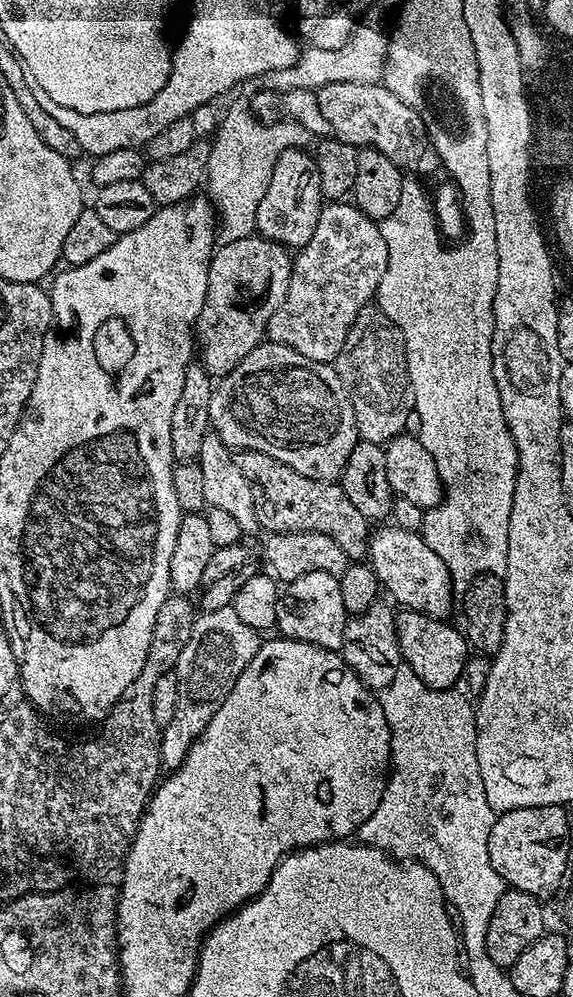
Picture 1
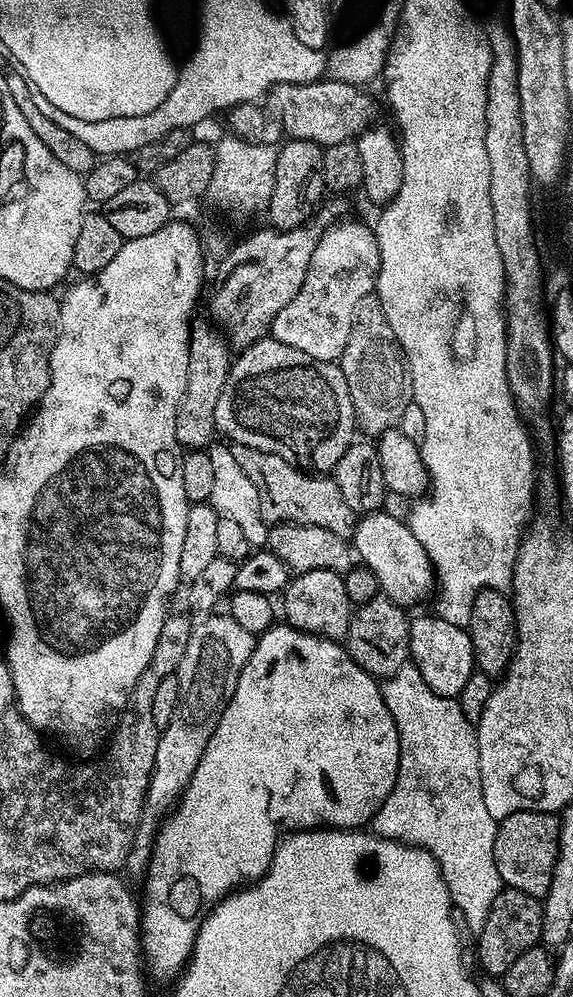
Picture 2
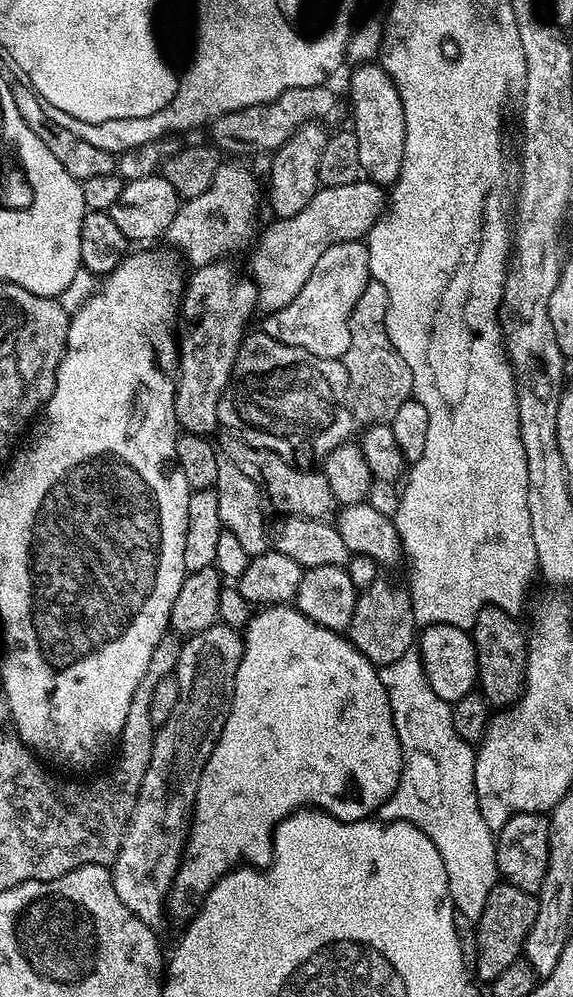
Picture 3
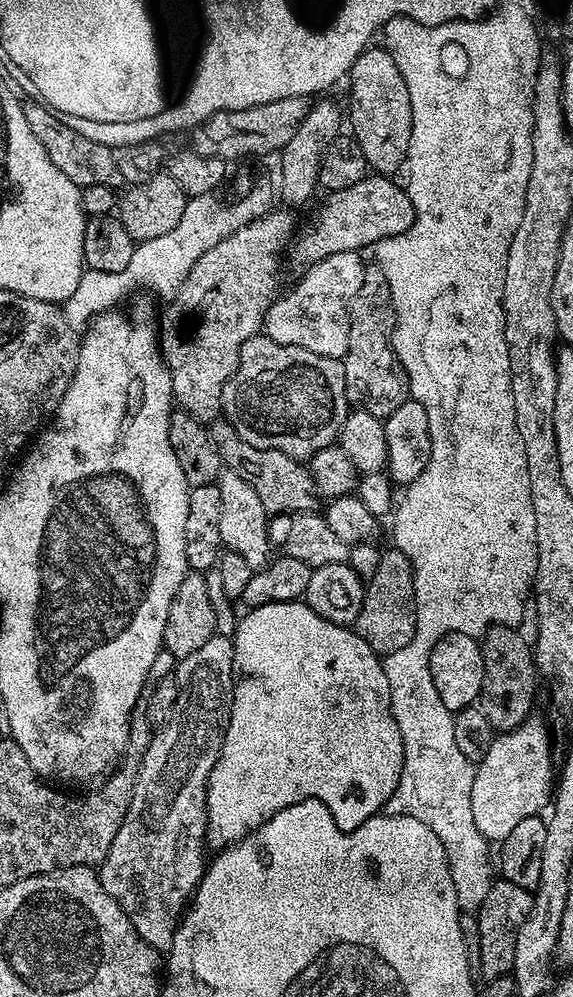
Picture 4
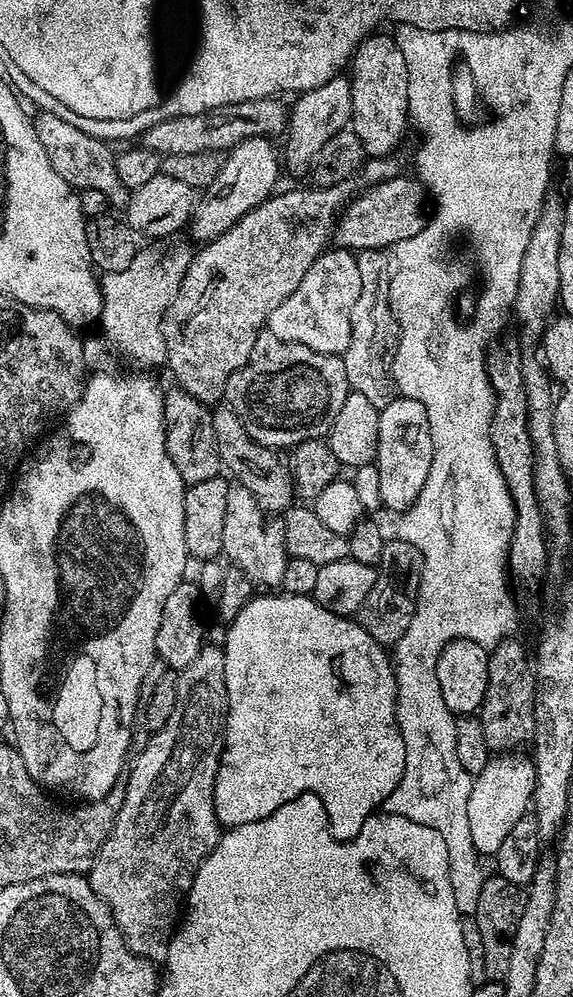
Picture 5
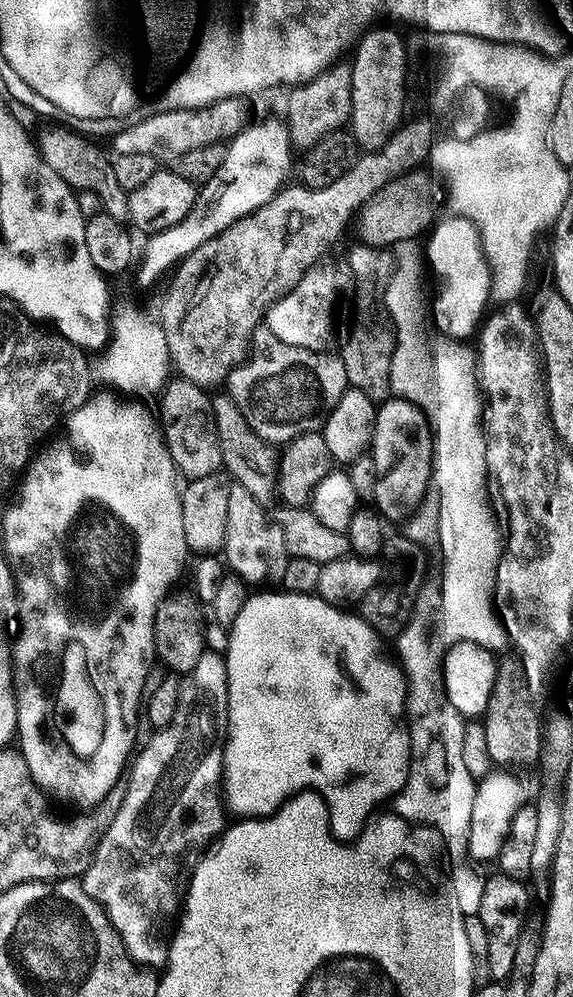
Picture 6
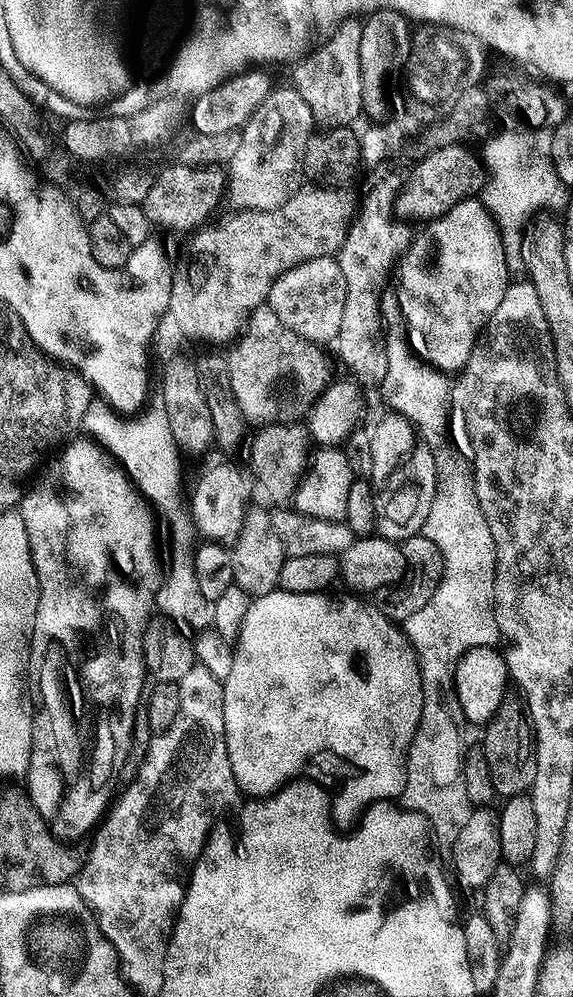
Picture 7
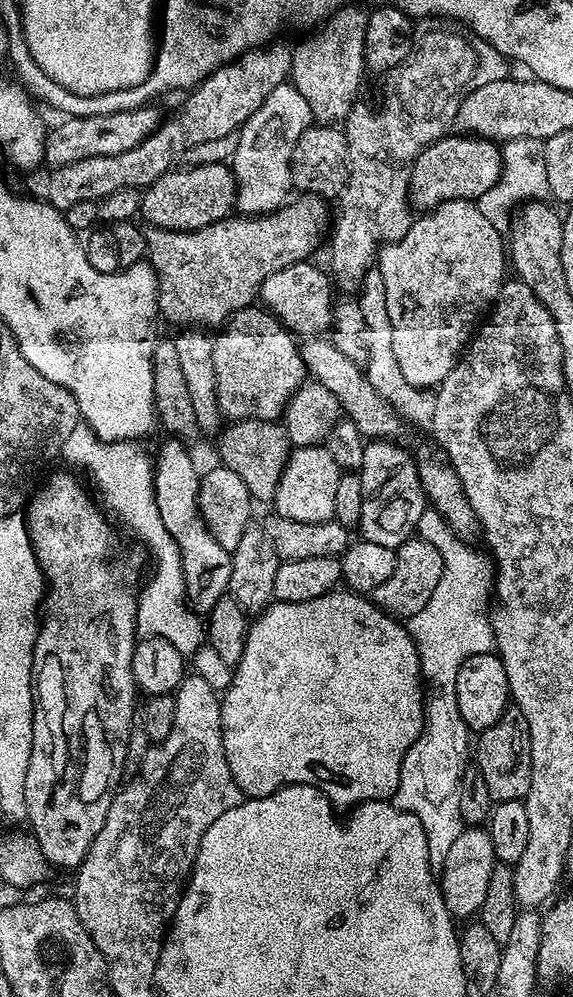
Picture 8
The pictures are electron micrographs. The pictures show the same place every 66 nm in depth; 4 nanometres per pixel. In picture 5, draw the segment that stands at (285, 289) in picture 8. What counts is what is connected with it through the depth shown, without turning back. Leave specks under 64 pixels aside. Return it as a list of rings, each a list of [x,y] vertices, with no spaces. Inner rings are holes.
[[[325,250],[306,270],[306,278],[298,282],[298,290],[270,314],[267,331],[291,344],[310,346],[315,352],[340,356],[350,346],[350,314],[362,290],[362,274],[358,274],[355,255],[348,250]]]

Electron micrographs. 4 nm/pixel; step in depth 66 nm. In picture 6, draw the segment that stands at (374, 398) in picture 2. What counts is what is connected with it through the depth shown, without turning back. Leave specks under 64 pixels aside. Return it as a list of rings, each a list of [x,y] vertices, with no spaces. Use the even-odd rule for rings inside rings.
[[[357,242],[348,252],[348,268],[352,271],[353,282],[356,283],[356,321],[348,332],[344,349],[338,352],[338,360],[342,365],[343,379],[351,387],[362,390],[373,398],[389,395],[390,362],[392,349],[396,346],[392,321],[388,319],[388,308],[384,299],[394,267],[392,256],[388,252],[391,251],[387,247],[363,242]]]

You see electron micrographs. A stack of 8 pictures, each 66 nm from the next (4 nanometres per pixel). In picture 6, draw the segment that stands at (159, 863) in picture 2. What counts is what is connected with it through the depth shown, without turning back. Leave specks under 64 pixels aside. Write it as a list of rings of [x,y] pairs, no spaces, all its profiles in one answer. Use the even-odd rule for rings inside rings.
[[[284,590],[284,592],[260,592],[257,596],[254,594],[249,595],[239,611],[238,616],[232,622],[230,631],[227,633],[227,649],[224,656],[224,669],[228,675],[228,727],[226,729],[226,739],[224,741],[224,774],[222,777],[222,796],[226,801],[227,807],[232,808],[237,813],[235,814],[240,818],[255,818],[257,816],[269,816],[271,812],[276,812],[284,803],[288,801],[289,796],[294,796],[298,792],[311,790],[319,792],[323,796],[324,801],[328,803],[328,815],[330,817],[330,827],[333,836],[341,842],[351,842],[360,835],[364,829],[365,824],[368,823],[370,817],[377,811],[376,808],[383,800],[391,801],[398,795],[401,790],[406,786],[408,781],[408,771],[410,770],[410,762],[412,761],[412,743],[408,737],[408,730],[406,727],[406,705],[408,702],[408,682],[404,679],[404,670],[400,667],[395,659],[387,660],[384,657],[384,644],[382,641],[381,633],[376,629],[371,628],[366,623],[363,616],[357,614],[352,610],[345,610],[343,607],[326,602],[318,594],[309,594],[307,592],[293,592],[291,590]]]

